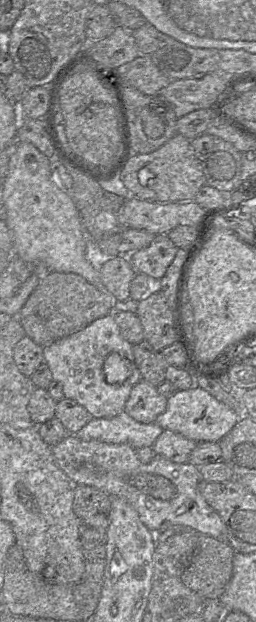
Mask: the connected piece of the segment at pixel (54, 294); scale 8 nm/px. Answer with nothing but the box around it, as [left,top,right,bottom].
[18,272,116,347]

